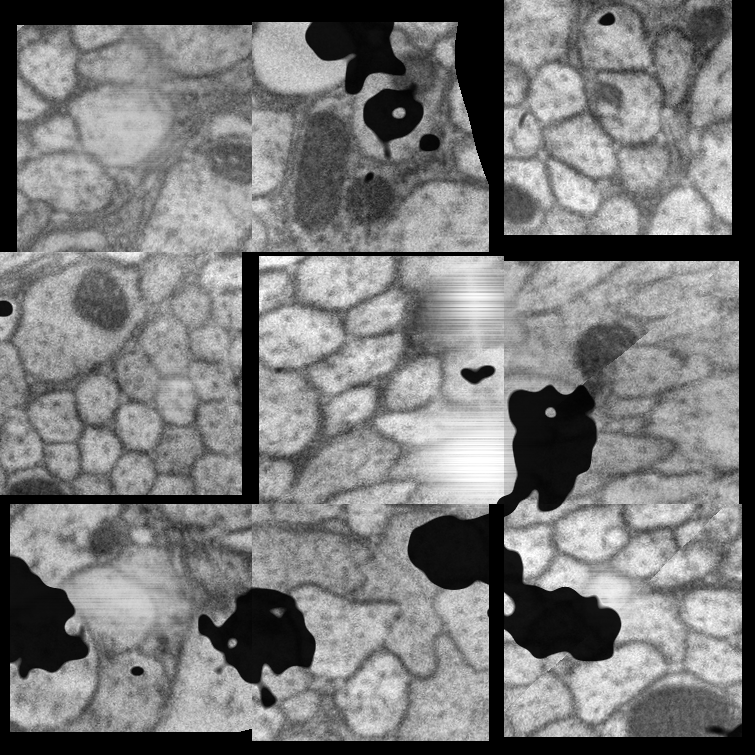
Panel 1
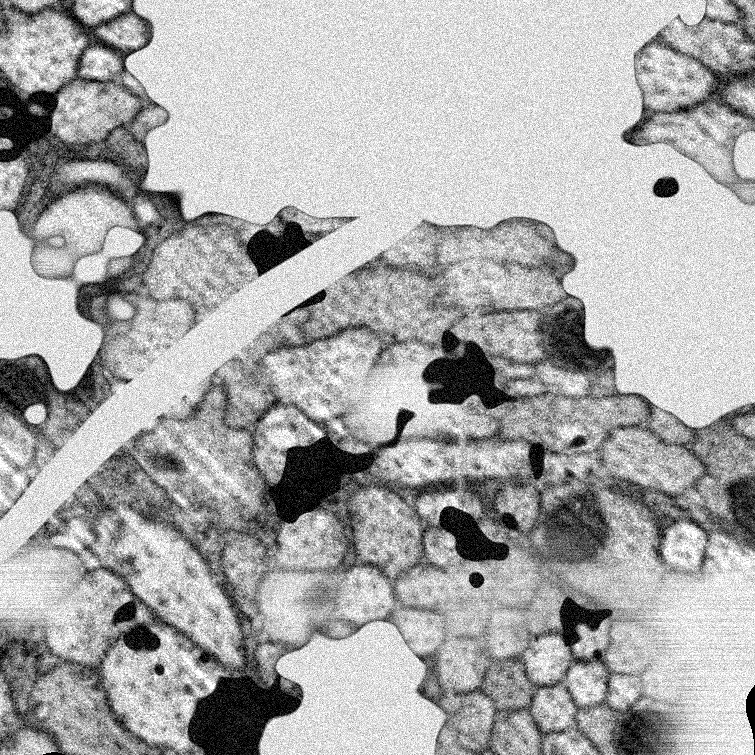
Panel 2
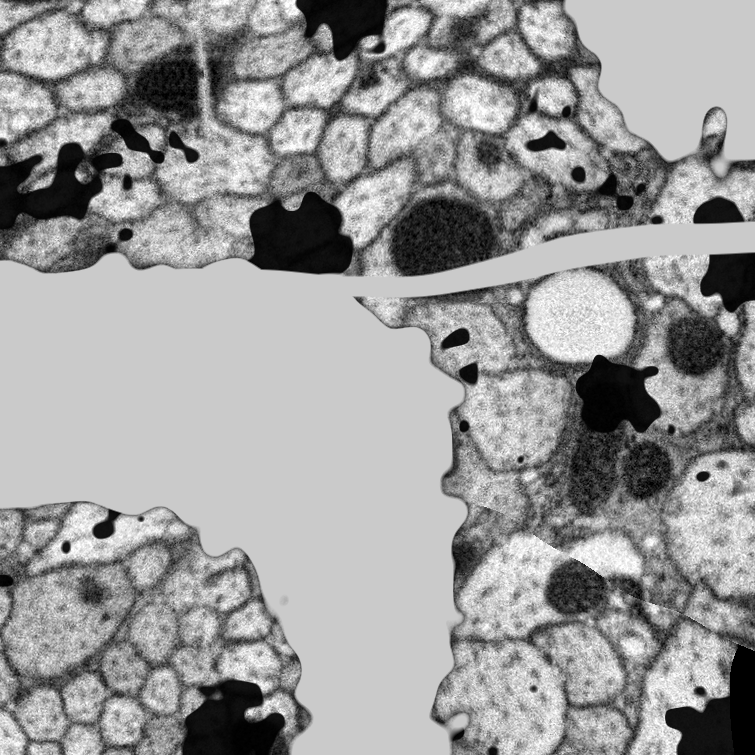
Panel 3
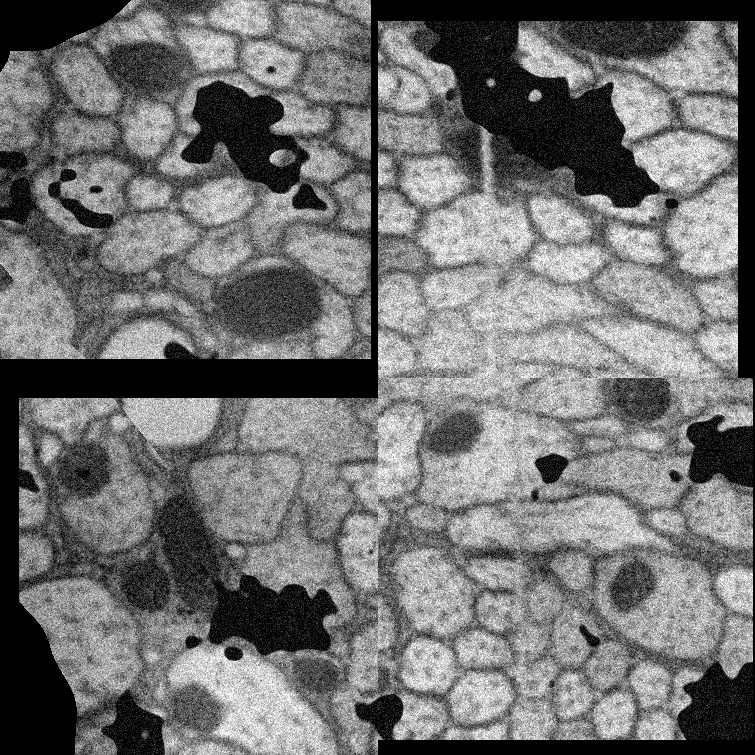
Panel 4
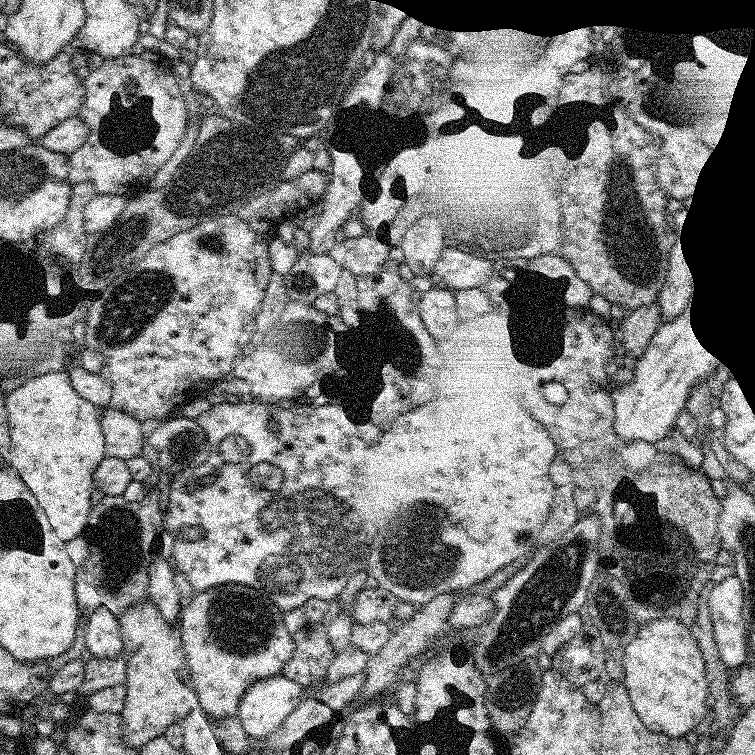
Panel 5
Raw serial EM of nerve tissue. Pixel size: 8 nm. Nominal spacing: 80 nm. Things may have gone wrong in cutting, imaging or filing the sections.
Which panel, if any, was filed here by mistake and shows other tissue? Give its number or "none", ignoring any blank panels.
5

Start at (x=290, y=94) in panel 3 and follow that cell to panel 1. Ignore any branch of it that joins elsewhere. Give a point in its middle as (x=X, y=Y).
(x=594, y=534)

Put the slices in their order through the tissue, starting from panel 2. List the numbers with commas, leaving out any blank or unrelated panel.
2, 1, 4, 3

